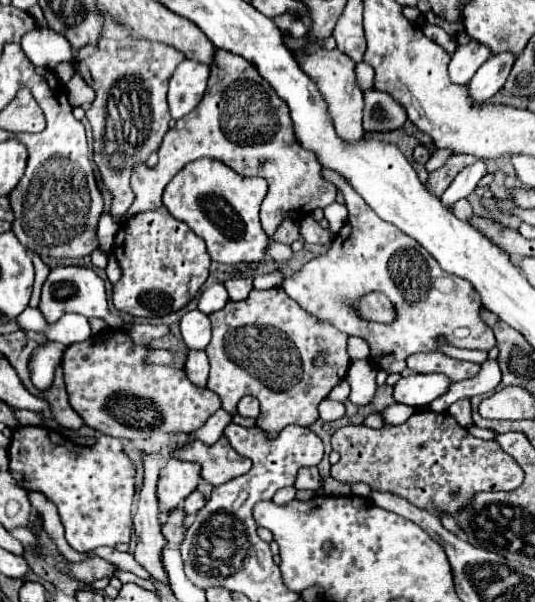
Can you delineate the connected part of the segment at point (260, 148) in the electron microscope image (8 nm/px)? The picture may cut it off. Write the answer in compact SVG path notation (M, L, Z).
M216 50L214 54L208 90L198 108L194 108L190 116L178 120L176 126L166 132L158 150L158 166L146 168L140 164L134 168L134 202L120 222L136 216L138 212L160 208L162 192L176 172L188 162L204 156L220 160L240 176L260 176L268 182L268 194L260 208L260 222L270 238L284 218L300 220L314 208L326 208L336 200L338 188L320 178L320 164L314 152L298 144L288 104L280 100L274 88L262 80L260 72L250 62L226 50Z

